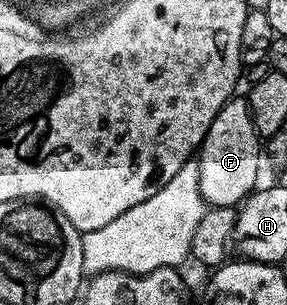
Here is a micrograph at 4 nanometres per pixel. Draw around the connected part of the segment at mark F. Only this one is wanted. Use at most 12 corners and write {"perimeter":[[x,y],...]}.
{"perimeter":[[247,100],[218,111],[198,150],[209,206],[257,188],[262,138]]}

